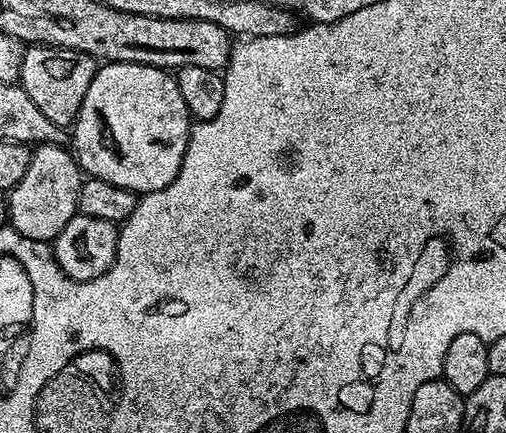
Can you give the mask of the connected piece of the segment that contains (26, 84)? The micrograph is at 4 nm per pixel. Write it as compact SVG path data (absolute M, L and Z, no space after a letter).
M32 44L23 53L19 85L49 121L65 129L74 122L96 70L96 60L83 52Z

